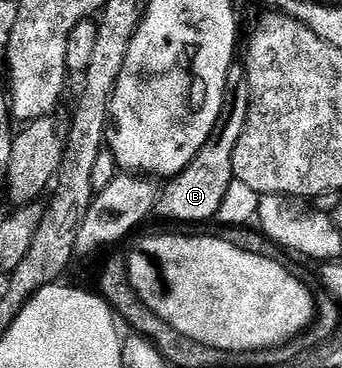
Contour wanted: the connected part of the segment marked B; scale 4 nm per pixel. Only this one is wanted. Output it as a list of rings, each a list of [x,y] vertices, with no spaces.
[[[236,61],[229,65],[225,97],[221,101],[221,113],[217,117],[217,125],[213,125],[213,133],[207,144],[197,153],[197,157],[188,167],[174,176],[167,189],[158,196],[157,215],[163,219],[172,219],[175,223],[207,223],[214,220],[221,209],[221,200],[229,190],[233,173],[233,149],[237,149],[237,141],[241,141],[241,133],[245,129],[245,121],[249,117],[249,101],[251,90],[247,80],[247,68]]]

